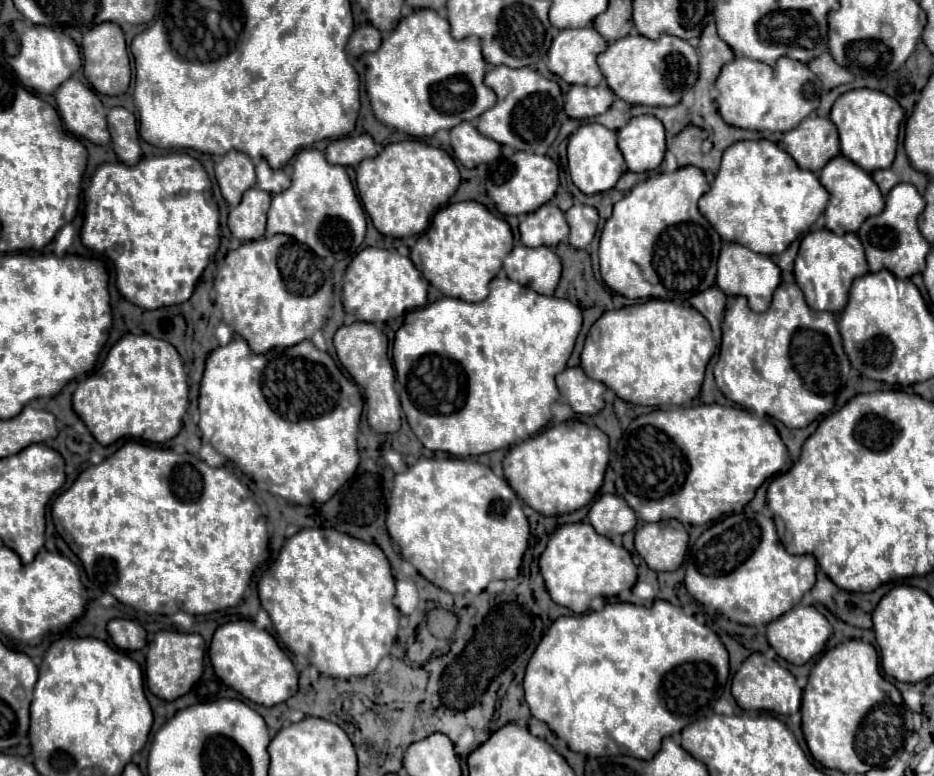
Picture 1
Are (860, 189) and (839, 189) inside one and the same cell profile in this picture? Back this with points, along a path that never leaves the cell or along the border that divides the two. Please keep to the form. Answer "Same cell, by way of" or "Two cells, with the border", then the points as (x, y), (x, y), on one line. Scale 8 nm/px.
Same cell, by way of (850, 188)

